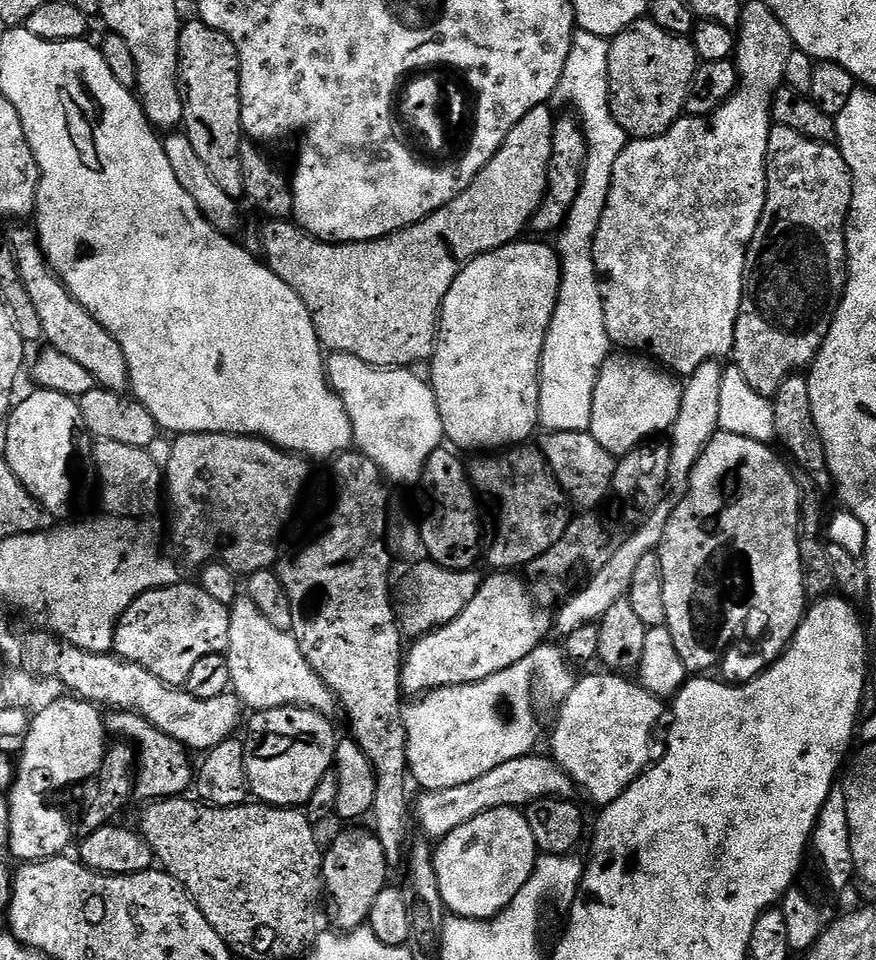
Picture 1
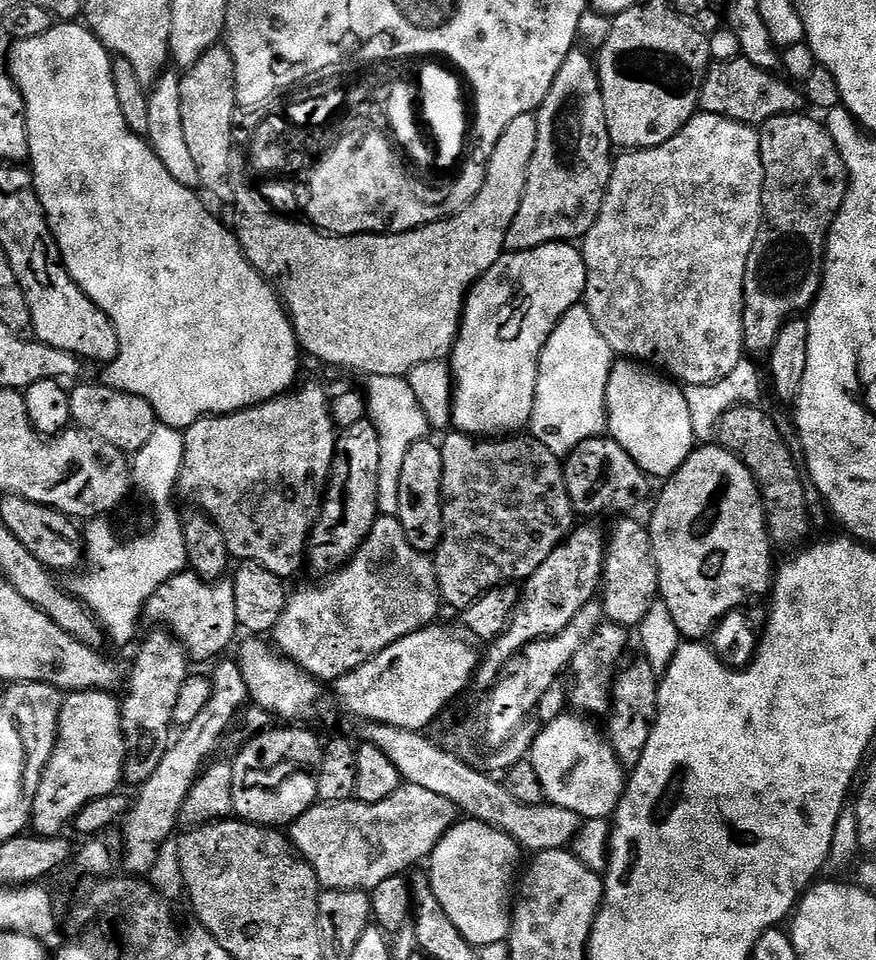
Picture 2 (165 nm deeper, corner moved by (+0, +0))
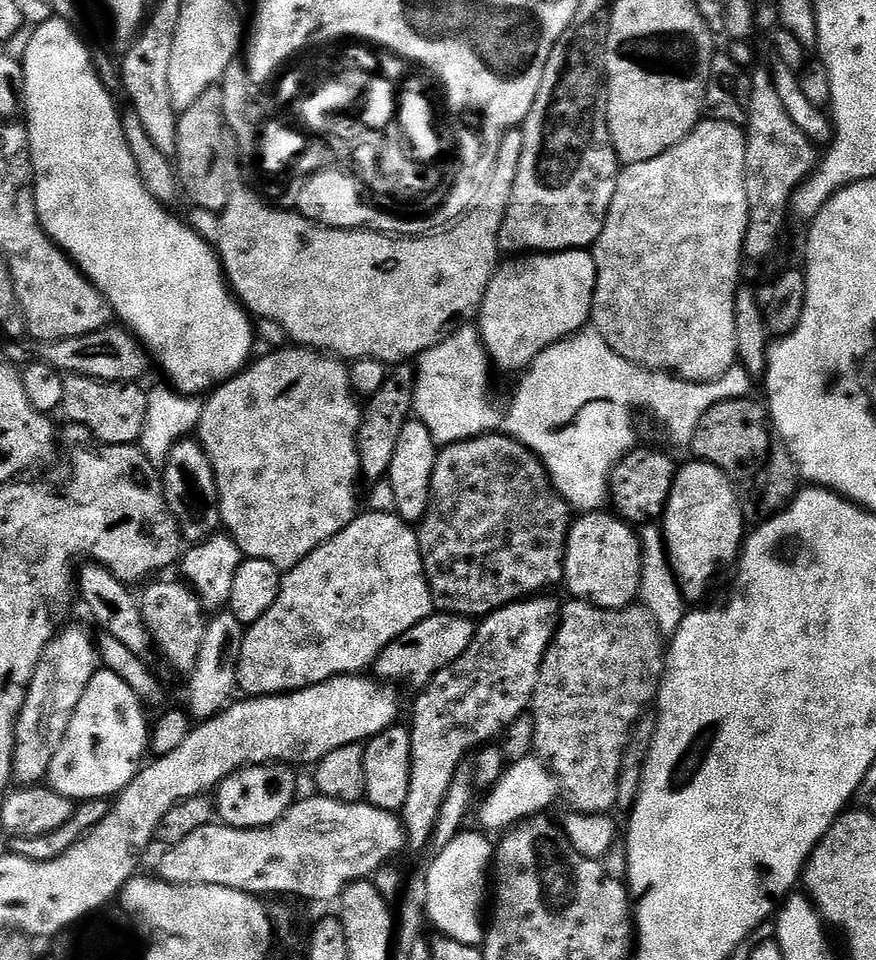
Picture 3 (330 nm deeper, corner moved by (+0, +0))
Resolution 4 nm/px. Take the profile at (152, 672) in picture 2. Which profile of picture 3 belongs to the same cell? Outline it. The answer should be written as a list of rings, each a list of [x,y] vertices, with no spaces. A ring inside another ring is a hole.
[[[160,578],[155,582],[152,582],[157,582],[157,584],[149,583],[147,585],[149,588],[145,590],[144,596],[142,592],[142,595],[139,597],[140,609],[144,615],[146,626],[152,635],[152,643],[155,651],[157,653],[160,651],[161,654],[164,655],[165,662],[168,663],[174,671],[191,674],[194,670],[194,666],[198,662],[198,650],[202,650],[202,638],[206,634],[206,626],[208,625],[208,620],[206,619],[206,609],[204,603],[198,598],[196,591],[194,591],[193,588],[183,579],[164,579],[168,578]]]

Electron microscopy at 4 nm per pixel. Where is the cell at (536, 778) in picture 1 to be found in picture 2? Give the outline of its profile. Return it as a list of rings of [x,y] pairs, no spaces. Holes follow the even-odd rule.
[[[401,783],[390,798],[382,798],[377,804],[362,804],[355,799],[341,804],[317,802],[307,808],[296,823],[291,825],[290,839],[293,848],[303,856],[305,862],[315,870],[321,889],[333,892],[363,892],[386,882],[386,878],[407,873],[419,860],[427,861],[438,842],[457,823],[458,809],[450,798],[422,790],[422,786]]]

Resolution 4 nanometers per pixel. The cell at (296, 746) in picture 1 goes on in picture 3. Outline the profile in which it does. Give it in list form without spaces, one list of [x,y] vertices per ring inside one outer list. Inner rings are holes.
[[[253,764],[230,774],[214,796],[219,823],[232,828],[265,828],[281,820],[298,796],[292,772],[286,764]]]

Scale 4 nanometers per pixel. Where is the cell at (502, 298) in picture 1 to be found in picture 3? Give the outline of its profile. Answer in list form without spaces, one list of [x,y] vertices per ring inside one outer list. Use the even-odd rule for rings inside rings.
[[[591,251],[520,254],[505,259],[492,276],[478,317],[489,361],[515,374],[531,368],[546,349],[589,323],[595,289],[596,267]]]

